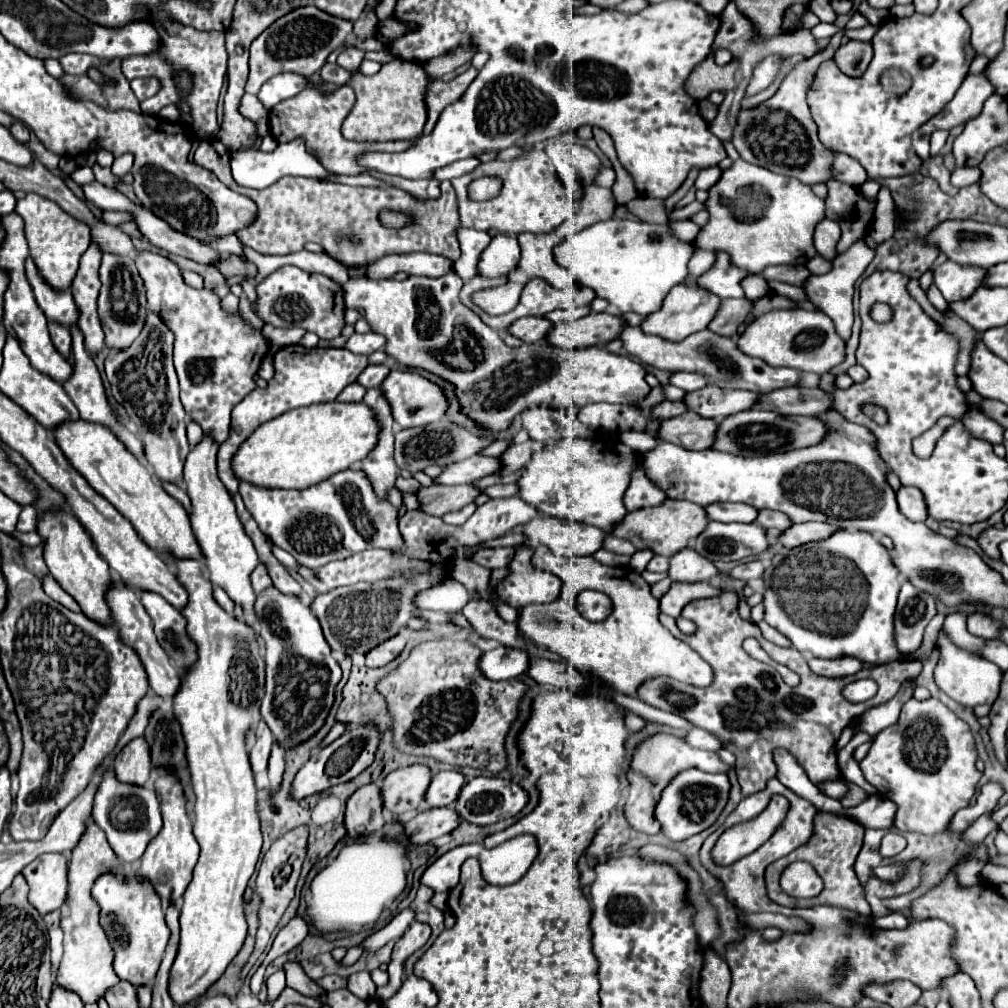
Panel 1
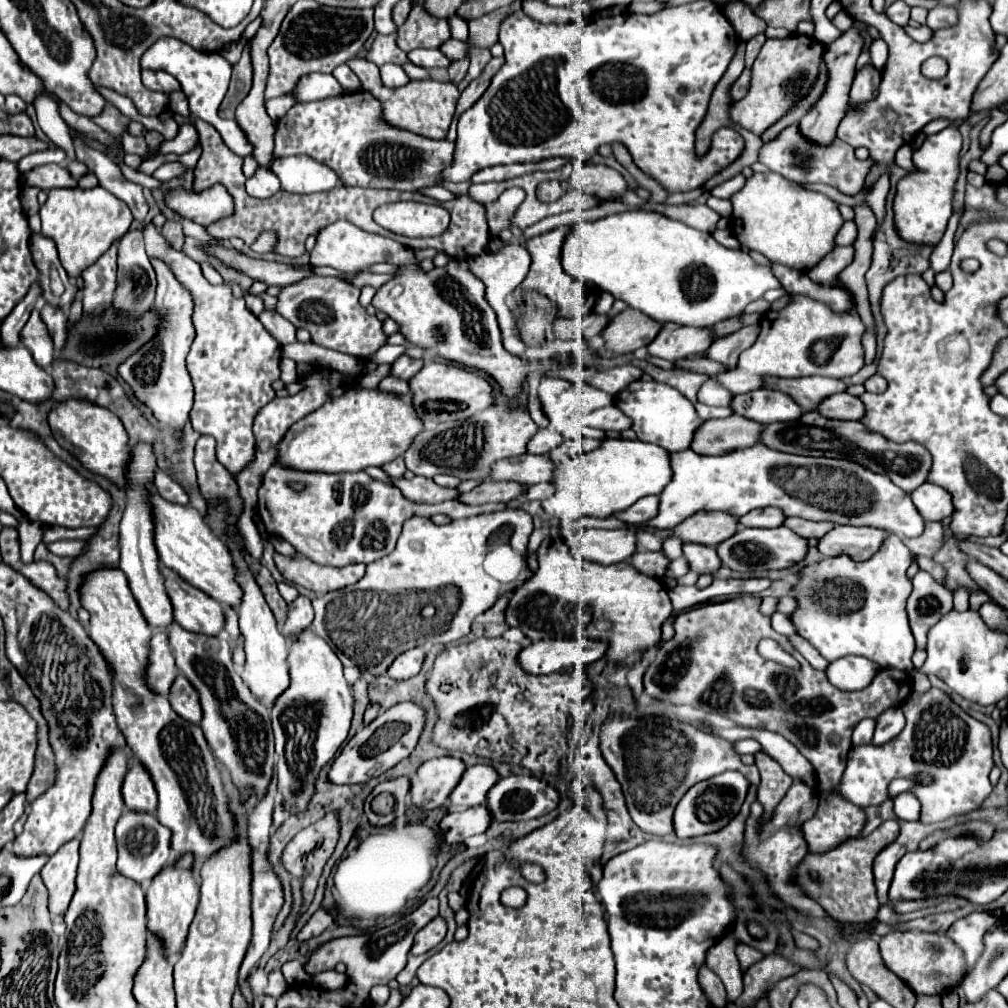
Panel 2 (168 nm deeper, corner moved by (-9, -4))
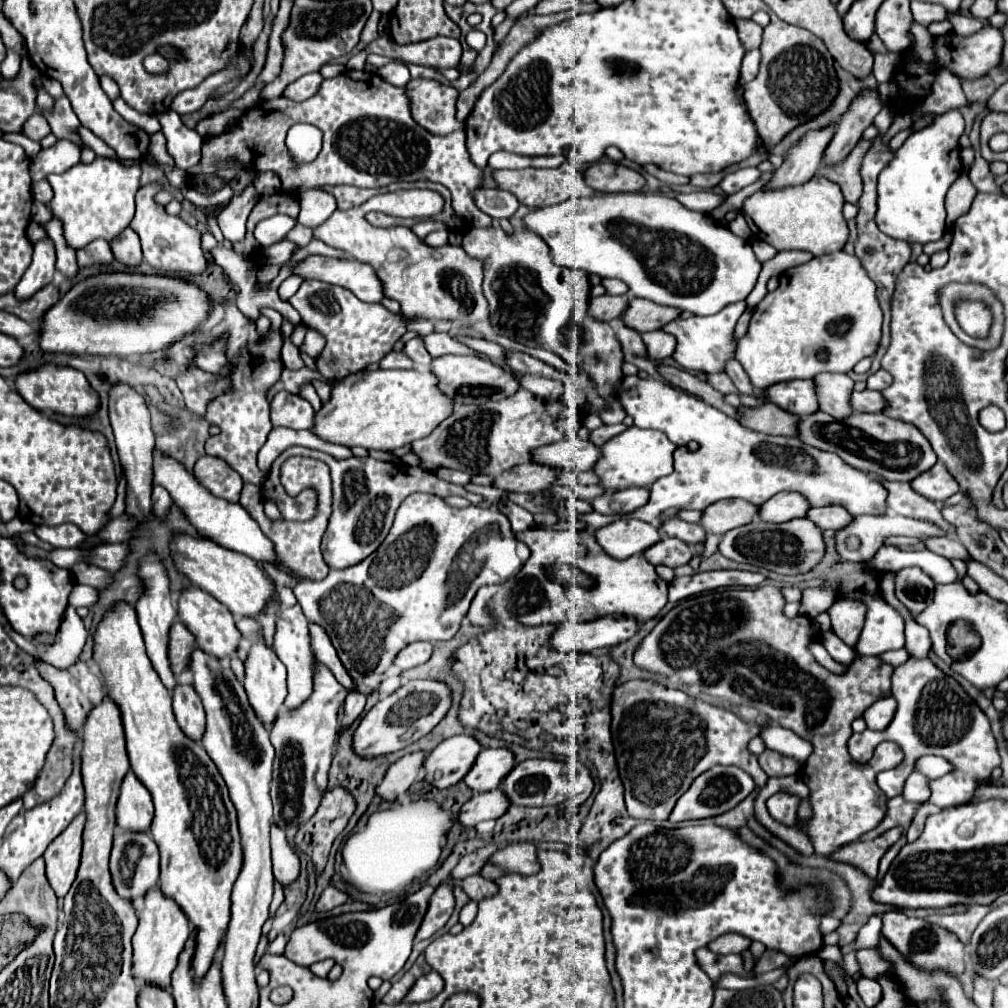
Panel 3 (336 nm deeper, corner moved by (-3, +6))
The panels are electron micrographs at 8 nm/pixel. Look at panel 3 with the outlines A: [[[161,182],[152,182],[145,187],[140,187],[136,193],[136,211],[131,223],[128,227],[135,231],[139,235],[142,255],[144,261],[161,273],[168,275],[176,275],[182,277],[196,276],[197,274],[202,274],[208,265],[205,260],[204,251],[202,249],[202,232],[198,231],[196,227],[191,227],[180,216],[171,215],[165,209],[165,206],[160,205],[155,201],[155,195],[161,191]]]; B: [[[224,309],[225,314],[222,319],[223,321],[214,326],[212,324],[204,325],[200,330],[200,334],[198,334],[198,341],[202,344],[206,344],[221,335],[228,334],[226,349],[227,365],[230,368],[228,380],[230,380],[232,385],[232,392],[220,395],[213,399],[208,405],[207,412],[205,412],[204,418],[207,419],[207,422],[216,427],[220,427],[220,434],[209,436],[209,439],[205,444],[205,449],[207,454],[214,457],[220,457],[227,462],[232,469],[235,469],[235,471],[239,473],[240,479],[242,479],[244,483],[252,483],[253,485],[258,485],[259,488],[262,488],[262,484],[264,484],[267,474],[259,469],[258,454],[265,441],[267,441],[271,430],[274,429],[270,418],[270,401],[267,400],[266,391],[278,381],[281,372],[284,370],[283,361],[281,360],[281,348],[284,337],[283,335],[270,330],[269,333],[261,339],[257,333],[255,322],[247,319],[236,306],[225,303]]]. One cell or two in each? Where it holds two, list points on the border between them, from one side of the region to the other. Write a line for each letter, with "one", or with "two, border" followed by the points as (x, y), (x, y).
A: one
B: one

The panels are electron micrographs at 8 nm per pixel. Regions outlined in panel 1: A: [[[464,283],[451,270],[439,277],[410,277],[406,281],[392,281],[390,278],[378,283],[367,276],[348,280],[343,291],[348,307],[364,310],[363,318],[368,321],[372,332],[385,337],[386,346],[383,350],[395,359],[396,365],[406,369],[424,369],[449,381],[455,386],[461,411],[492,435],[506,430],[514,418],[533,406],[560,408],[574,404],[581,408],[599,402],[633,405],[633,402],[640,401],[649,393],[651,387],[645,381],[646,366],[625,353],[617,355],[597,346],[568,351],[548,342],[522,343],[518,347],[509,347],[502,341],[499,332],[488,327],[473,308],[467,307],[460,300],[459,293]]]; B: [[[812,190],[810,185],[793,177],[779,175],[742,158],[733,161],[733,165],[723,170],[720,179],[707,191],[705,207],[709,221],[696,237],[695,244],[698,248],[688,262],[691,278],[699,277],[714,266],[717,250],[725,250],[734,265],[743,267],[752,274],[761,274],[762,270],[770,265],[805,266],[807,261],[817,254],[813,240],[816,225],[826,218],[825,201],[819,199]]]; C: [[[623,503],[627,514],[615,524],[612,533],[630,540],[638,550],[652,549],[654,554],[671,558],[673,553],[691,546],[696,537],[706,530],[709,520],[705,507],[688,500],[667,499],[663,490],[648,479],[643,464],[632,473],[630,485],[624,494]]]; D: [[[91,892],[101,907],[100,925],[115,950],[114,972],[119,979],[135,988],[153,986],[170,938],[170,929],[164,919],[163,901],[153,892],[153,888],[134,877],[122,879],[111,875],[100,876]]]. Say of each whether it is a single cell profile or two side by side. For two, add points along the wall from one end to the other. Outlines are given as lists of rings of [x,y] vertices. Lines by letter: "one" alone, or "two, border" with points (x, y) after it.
A: one
B: one
C: two, border (666, 497), (658, 505), (627, 512)
D: one

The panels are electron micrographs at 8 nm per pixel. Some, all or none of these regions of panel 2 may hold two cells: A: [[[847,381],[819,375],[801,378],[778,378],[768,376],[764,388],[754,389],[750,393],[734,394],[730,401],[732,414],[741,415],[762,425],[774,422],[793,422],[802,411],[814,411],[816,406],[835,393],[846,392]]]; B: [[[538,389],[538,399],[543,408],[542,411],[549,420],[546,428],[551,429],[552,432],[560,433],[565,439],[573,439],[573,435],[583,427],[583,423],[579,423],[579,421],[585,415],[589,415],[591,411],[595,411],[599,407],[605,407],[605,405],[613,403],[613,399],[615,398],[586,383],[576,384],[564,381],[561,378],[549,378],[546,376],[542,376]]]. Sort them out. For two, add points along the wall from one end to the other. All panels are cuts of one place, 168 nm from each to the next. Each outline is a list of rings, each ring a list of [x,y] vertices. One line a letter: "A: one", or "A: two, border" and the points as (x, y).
A: two, border (764, 388), (769, 387), (781, 390), (803, 410)
B: one

